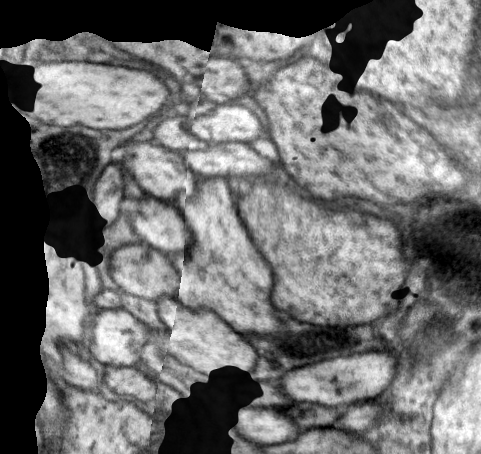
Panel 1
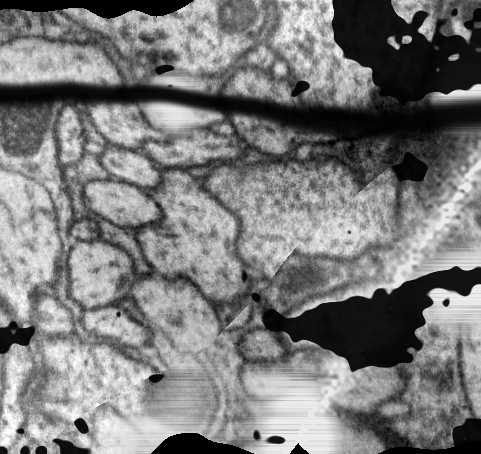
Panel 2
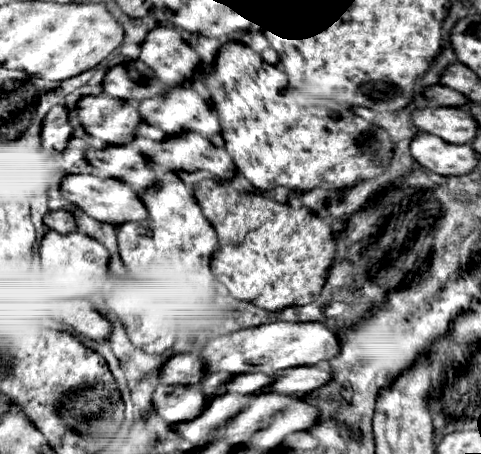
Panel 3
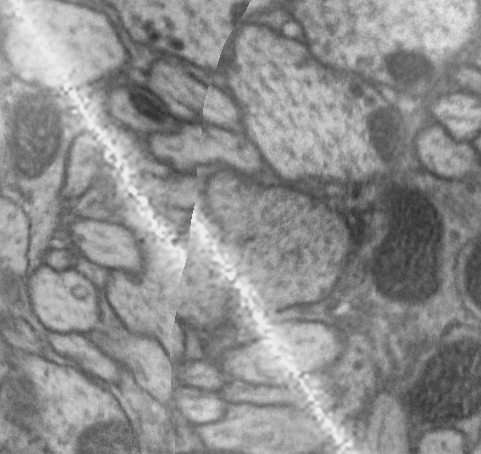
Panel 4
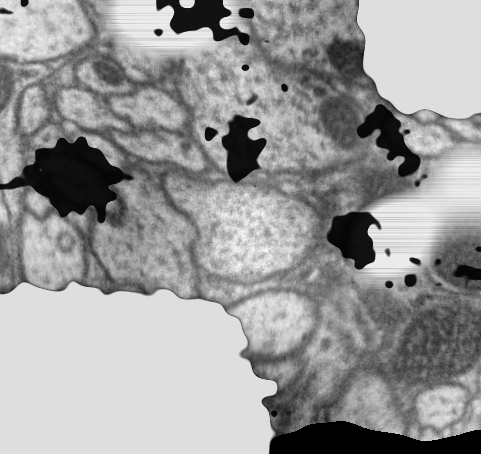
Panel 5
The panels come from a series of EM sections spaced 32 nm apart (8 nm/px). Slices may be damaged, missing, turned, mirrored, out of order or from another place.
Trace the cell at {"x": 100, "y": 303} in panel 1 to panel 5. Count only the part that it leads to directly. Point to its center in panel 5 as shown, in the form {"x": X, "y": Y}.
{"x": 39, "y": 203}

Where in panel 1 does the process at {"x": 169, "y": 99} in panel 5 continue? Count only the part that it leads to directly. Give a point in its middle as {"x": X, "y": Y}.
{"x": 225, "y": 123}

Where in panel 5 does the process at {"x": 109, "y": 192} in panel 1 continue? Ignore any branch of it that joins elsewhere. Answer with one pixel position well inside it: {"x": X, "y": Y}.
{"x": 35, "y": 111}

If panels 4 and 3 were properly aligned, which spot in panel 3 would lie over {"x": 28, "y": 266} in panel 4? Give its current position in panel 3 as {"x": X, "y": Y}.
{"x": 38, "y": 234}

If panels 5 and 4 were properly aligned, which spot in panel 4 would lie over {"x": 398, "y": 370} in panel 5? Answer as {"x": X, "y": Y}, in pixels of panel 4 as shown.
{"x": 412, "y": 404}

